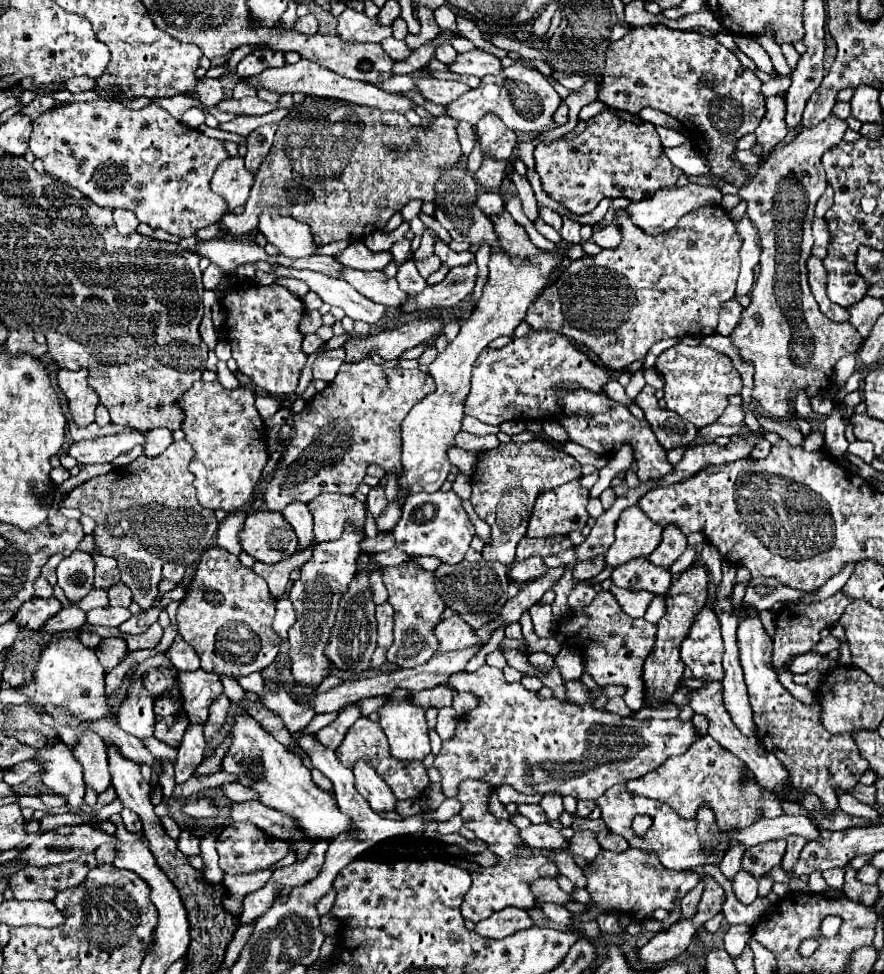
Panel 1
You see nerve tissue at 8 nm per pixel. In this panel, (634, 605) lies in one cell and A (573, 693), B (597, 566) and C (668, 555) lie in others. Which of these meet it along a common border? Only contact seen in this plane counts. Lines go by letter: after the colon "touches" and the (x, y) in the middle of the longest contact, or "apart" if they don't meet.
A: apart
B: apart
C: apart

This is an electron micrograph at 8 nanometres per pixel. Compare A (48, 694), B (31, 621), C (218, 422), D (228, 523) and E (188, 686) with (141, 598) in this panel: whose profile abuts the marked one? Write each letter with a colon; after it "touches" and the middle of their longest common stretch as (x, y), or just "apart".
A: apart
B: apart
C: touches (193, 477)
D: touches (216, 533)
E: apart

